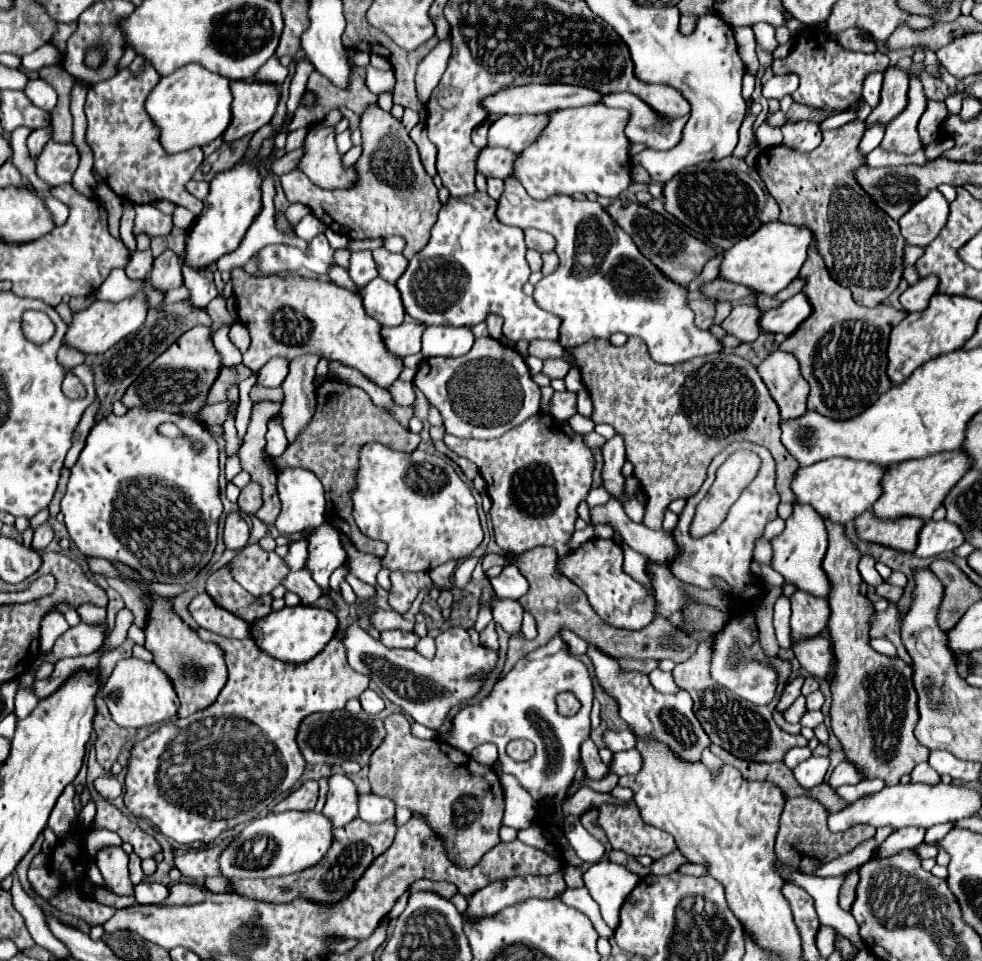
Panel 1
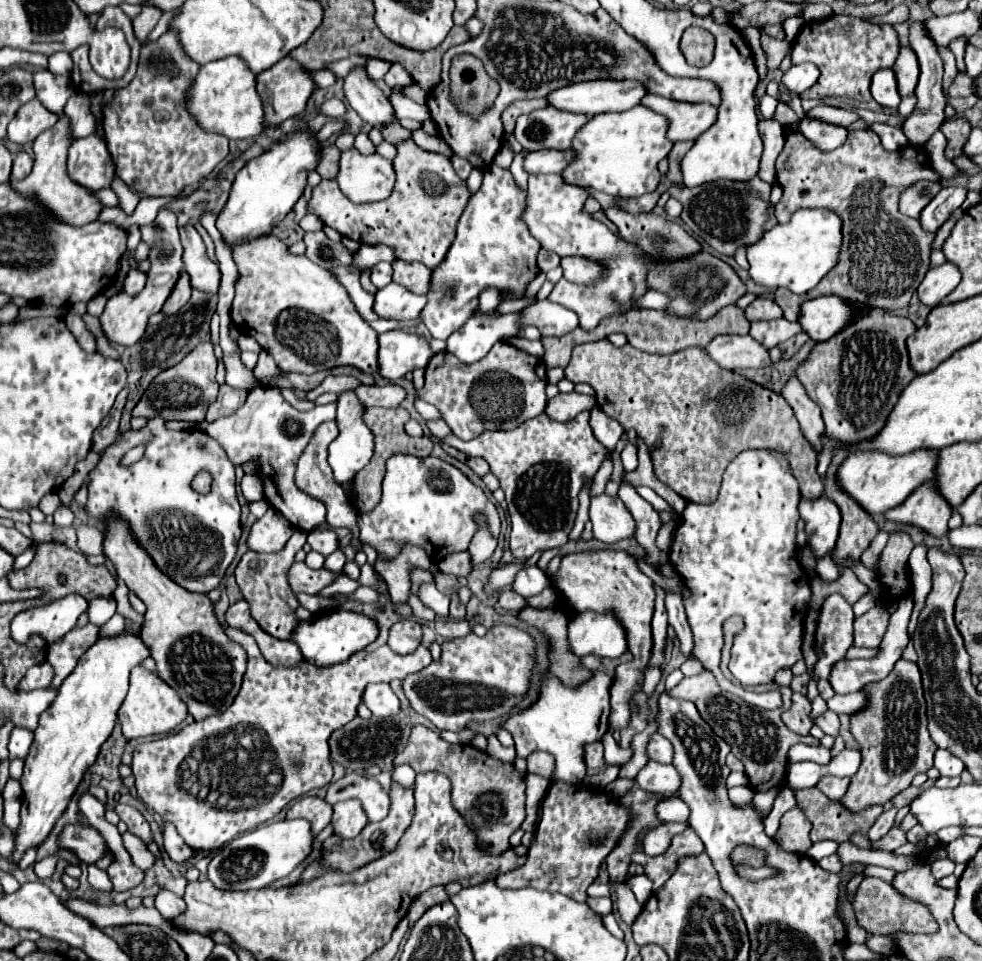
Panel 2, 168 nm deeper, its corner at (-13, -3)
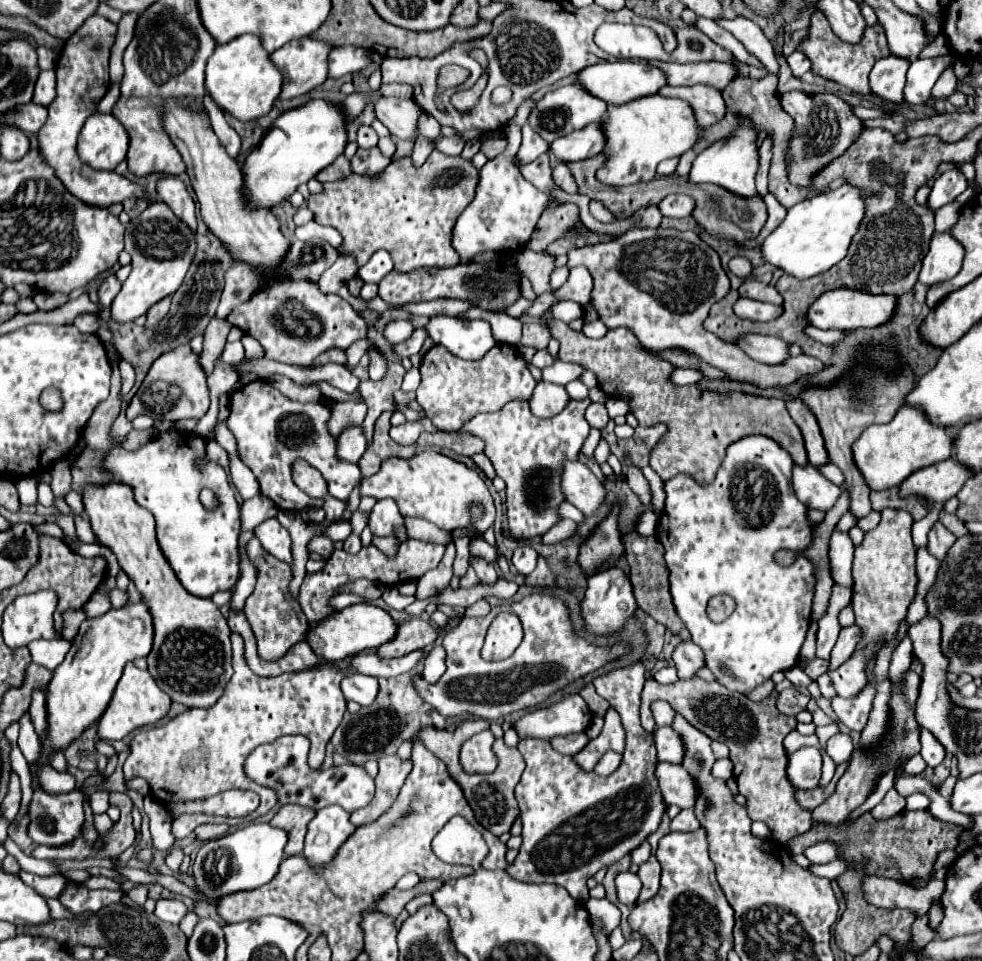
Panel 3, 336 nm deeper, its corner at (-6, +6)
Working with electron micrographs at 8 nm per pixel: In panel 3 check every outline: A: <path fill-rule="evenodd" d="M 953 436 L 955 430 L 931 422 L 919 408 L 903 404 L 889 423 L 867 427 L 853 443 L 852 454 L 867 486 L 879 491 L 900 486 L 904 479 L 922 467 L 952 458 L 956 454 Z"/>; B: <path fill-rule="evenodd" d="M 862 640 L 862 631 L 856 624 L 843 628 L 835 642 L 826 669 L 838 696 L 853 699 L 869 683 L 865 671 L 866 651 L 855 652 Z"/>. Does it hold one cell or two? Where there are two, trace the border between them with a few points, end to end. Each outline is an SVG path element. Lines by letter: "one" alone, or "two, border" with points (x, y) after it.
A: one
B: two, border (854, 651), (841, 664), (829, 674)

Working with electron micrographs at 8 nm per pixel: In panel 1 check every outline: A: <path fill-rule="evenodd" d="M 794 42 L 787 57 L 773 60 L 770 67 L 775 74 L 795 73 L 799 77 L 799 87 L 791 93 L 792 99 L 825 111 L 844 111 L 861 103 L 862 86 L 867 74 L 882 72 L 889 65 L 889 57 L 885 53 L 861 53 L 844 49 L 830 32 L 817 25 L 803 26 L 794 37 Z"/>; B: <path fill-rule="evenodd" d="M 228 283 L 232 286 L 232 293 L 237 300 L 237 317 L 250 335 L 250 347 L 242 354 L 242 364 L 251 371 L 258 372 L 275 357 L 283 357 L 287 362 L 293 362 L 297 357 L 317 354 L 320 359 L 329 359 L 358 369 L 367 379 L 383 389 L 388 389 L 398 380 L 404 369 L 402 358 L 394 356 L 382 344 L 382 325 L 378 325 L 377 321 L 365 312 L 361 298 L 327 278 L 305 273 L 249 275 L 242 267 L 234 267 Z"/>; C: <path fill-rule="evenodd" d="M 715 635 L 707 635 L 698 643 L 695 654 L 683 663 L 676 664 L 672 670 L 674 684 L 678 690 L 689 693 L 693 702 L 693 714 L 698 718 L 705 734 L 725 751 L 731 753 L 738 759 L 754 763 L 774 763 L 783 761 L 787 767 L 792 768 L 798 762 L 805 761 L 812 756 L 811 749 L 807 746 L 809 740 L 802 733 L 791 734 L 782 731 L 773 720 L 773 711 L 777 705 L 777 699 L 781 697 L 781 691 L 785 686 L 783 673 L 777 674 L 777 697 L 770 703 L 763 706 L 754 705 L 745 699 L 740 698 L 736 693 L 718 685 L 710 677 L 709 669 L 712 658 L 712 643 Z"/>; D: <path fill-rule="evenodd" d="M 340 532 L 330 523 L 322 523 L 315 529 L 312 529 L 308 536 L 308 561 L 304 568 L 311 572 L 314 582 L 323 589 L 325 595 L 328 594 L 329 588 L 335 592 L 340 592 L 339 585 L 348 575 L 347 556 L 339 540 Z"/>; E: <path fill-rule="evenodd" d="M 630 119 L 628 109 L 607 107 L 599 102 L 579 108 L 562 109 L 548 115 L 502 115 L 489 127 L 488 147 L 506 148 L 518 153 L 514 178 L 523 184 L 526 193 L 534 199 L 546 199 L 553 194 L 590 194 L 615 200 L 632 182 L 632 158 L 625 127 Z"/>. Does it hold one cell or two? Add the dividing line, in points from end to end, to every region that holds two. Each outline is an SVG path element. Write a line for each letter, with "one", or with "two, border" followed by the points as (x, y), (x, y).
A: one
B: one
C: two, border (806, 746), (793, 746), (783, 755), (782, 759)
D: two, border (346, 564), (341, 564), (330, 575), (328, 581), (330, 587)
E: two, border (550, 114), (544, 129), (533, 142), (518, 154)

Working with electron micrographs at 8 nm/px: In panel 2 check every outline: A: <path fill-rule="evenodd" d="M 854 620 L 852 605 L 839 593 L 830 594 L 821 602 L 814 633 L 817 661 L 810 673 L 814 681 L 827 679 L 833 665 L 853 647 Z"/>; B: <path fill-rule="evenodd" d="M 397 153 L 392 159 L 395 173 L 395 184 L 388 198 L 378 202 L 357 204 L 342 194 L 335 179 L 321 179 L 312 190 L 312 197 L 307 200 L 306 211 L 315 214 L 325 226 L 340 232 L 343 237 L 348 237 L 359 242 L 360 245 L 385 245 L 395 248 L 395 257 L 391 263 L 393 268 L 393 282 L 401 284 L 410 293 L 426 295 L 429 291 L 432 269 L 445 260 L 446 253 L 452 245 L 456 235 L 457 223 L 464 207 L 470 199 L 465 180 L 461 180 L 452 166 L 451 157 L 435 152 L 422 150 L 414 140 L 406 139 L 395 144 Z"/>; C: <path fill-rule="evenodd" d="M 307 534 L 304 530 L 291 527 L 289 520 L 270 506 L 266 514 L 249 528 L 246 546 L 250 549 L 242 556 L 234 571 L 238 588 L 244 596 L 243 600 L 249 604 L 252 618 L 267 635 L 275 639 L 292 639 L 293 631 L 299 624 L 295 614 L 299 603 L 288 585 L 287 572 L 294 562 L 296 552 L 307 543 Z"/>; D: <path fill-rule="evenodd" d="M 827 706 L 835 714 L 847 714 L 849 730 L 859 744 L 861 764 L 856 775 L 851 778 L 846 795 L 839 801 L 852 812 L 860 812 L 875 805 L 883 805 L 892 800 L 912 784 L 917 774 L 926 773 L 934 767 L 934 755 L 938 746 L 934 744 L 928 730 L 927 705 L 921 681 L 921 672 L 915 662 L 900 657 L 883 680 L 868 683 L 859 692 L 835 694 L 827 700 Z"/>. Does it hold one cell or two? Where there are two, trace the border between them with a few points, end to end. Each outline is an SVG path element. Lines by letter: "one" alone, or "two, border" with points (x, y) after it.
A: one
B: two, border (396, 258), (408, 261), (414, 260), (425, 264), (431, 269)
C: two, border (295, 528), (278, 551), (259, 552), (252, 549), (249, 550)
D: two, border (860, 691), (865, 697), (864, 707), (858, 709), (849, 717)

